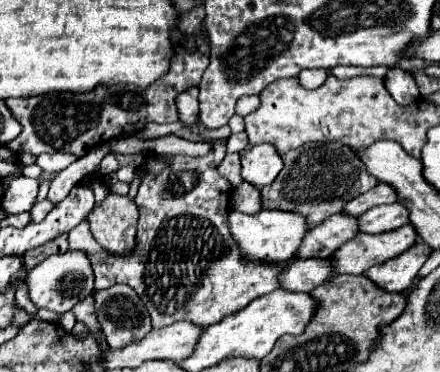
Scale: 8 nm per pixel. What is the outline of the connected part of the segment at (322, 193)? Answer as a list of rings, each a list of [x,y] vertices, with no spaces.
[[[308,143],[300,149],[292,149],[284,155],[284,169],[272,185],[262,189],[262,207],[264,209],[282,209],[296,211],[308,219],[308,225],[320,225],[320,221],[330,215],[340,213],[352,197],[366,193],[376,187],[378,181],[364,169],[360,157],[342,143]]]

